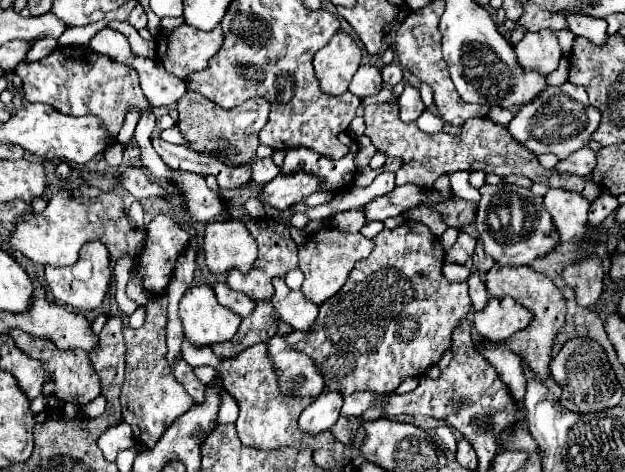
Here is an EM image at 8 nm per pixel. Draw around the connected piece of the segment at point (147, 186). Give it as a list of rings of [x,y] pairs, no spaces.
[[[128,167],[124,169],[122,177],[118,179],[118,183],[132,193],[136,199],[144,199],[144,197],[162,197],[168,199],[169,194],[162,185],[152,183],[146,175],[146,171],[142,167]]]

